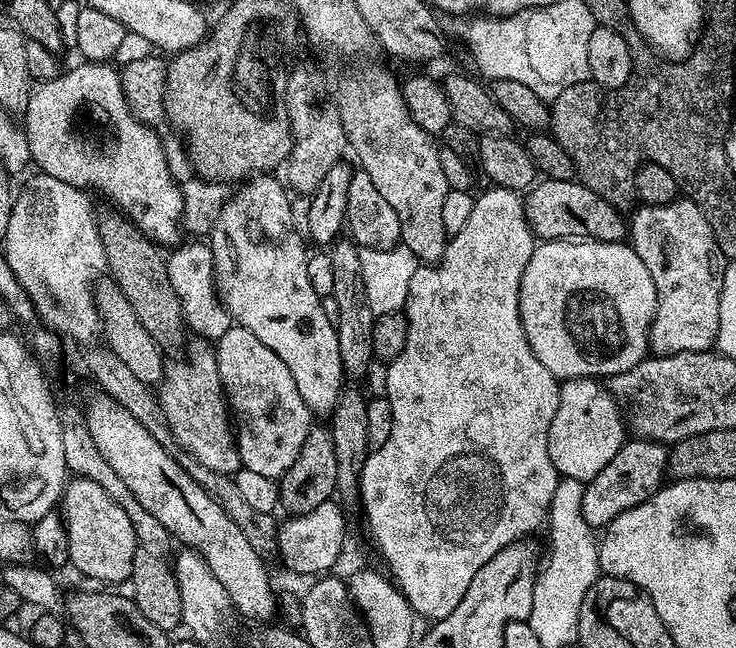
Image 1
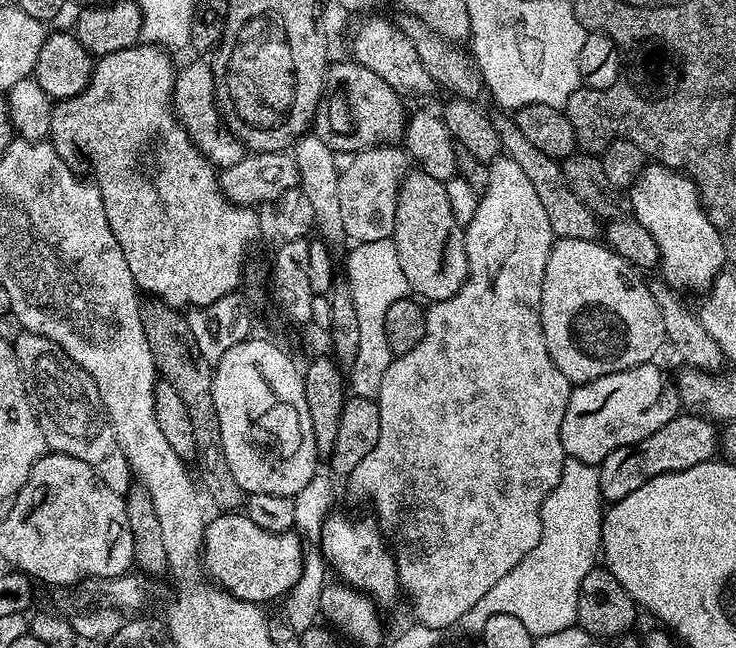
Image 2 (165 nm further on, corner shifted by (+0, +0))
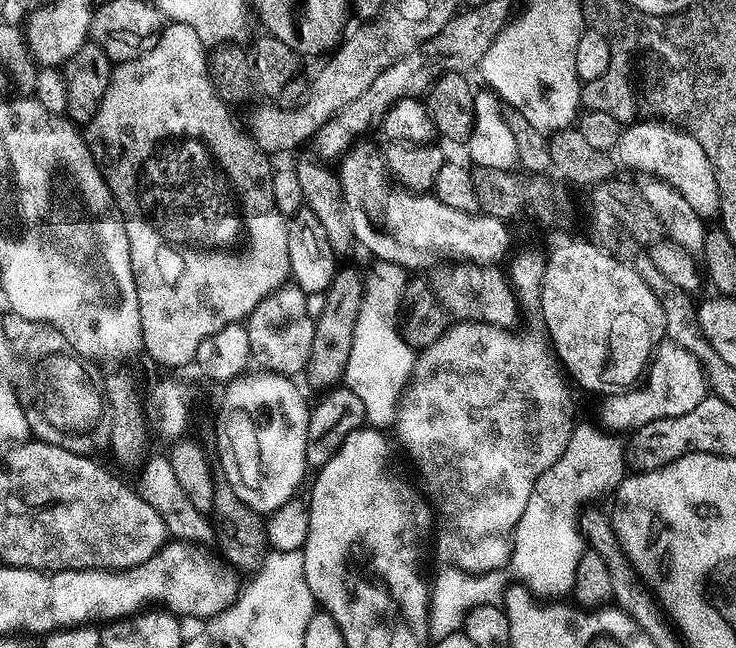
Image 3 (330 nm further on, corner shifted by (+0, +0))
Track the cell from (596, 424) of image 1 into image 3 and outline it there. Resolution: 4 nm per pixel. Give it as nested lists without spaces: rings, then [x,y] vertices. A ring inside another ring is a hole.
[[[665,338],[656,346],[643,383],[631,390],[613,391],[601,399],[604,401],[600,404],[599,423],[612,434],[628,434],[658,418],[674,418],[694,410],[694,406],[698,406],[698,402],[702,402],[709,392],[700,360],[673,340]]]

